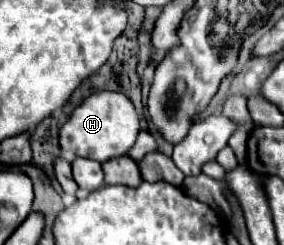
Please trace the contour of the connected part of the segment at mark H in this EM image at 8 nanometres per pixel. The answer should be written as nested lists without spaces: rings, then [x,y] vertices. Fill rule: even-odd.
[[[98,91],[90,97],[84,99],[82,105],[78,105],[70,119],[60,127],[58,135],[60,135],[60,149],[61,157],[68,162],[72,162],[76,157],[88,157],[88,159],[94,159],[94,161],[108,161],[112,157],[120,157],[120,155],[126,155],[126,151],[134,145],[136,141],[136,135],[140,131],[140,119],[136,115],[136,109],[134,105],[130,103],[130,99],[124,95],[124,93],[116,93],[116,91]]]

